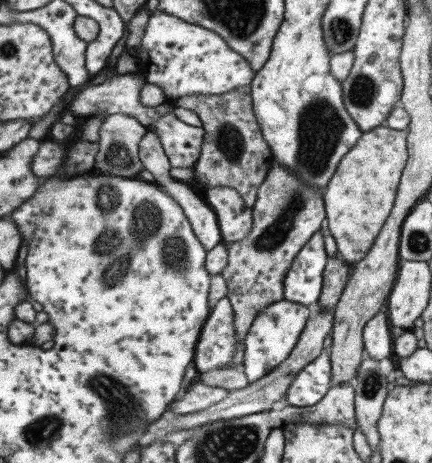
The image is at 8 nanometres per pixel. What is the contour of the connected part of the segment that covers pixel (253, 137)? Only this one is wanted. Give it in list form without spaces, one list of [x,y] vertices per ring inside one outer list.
[[[237,89],[223,95],[188,95],[173,104],[198,113],[204,124],[202,129],[206,130],[202,156],[194,166],[195,183],[200,183],[204,191],[221,186],[235,188],[253,208],[262,183],[273,167],[274,149],[259,127],[252,94]]]

